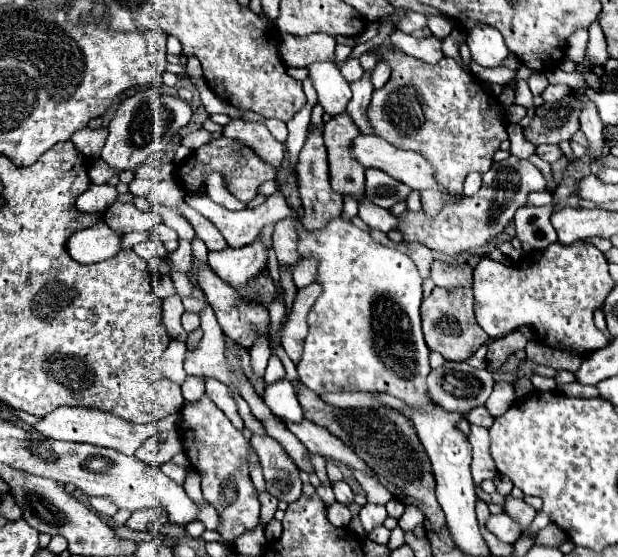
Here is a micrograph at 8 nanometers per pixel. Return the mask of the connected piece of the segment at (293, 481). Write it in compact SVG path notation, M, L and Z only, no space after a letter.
M253 434L251 444L261 458L267 492L273 494L277 500L295 502L301 496L303 482L299 478L299 468L293 464L291 456L271 436Z

